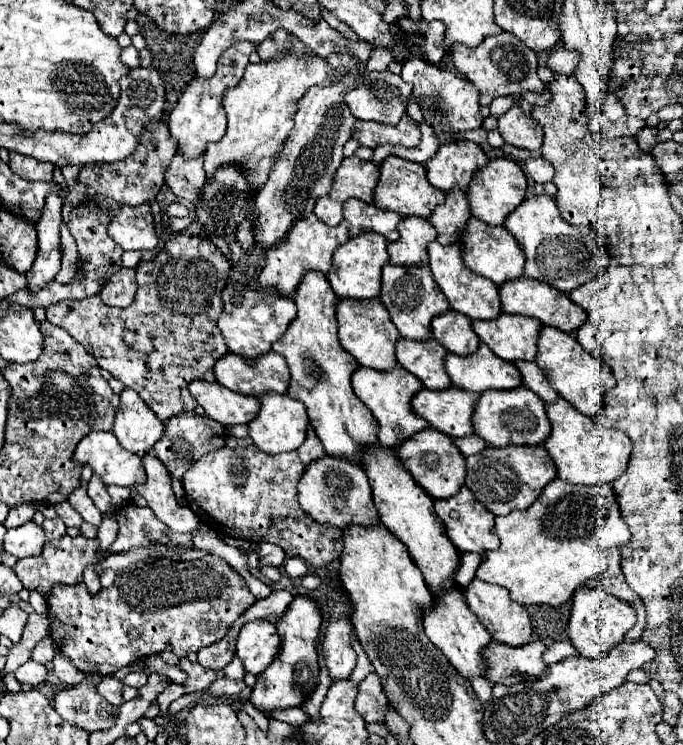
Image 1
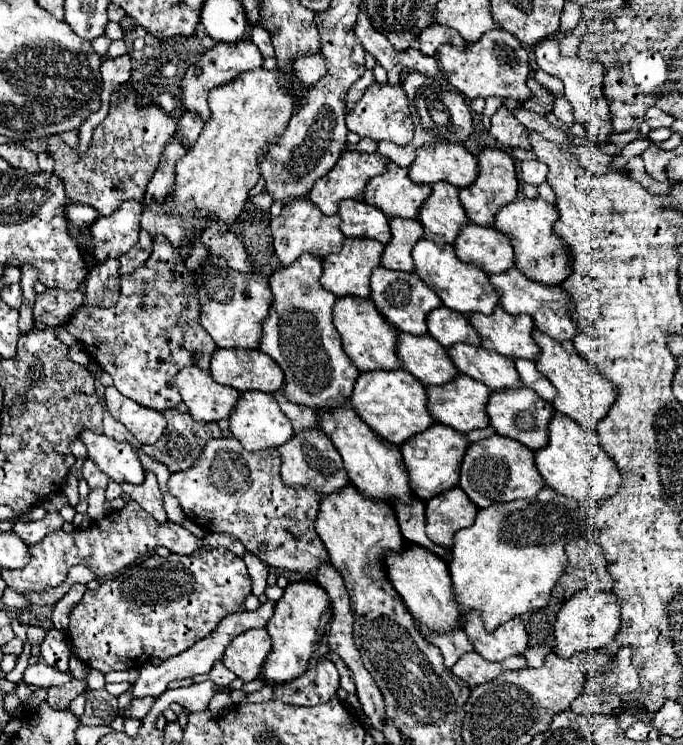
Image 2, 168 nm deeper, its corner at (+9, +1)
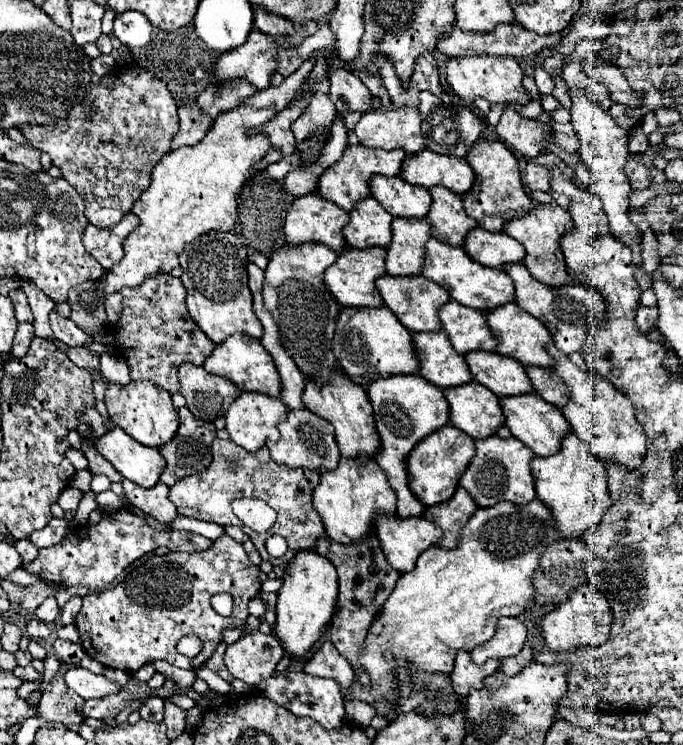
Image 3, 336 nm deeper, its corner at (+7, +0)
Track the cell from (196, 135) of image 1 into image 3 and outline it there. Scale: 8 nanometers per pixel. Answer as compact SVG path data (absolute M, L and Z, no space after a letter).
M251 31L243 45L219 57L215 77L217 81L243 77L255 83L257 89L267 89L271 85L271 77L275 71L277 47L273 39L261 31Z

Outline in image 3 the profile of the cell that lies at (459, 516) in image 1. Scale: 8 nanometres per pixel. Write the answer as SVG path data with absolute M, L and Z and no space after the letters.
M457 487L453 499L427 507L423 515L441 527L443 537L441 537L439 545L447 547L451 541L457 541L459 531L465 527L465 523L471 519L471 515L475 511L477 511L477 507L475 507L475 501L471 499L471 495L467 495L467 491L463 491L463 487Z

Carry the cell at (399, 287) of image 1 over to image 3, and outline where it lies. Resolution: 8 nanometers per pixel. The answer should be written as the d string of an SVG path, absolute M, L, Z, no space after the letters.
M383 275L377 279L377 289L385 301L385 305L397 315L397 319L409 329L409 331L439 331L441 321L439 321L439 309L445 305L451 297L447 291L437 285L431 279L425 279L423 275L417 277L393 277L393 275Z

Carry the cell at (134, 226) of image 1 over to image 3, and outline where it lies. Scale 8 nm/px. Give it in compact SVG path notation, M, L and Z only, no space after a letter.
M133 213L123 215L123 219L111 229L99 229L95 225L87 225L83 235L83 245L91 257L95 257L105 269L111 269L123 257L123 239L135 231L139 219Z

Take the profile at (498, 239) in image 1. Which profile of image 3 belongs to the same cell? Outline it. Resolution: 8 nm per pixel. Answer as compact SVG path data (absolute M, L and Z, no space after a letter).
M483 227L469 231L463 249L471 259L485 267L501 267L505 263L523 261L525 257L525 249L519 245L519 241L505 233L491 233Z

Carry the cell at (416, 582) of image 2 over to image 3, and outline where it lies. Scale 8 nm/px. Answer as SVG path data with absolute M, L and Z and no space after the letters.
M377 515L375 531L387 561L401 573L411 571L417 557L441 539L439 525L427 521L425 517L403 519L399 515Z

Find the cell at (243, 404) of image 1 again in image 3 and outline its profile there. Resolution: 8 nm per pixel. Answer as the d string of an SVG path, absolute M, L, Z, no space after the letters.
M183 363L179 367L179 383L187 409L203 421L213 421L225 415L227 407L241 395L231 381L207 373L203 367L193 363Z

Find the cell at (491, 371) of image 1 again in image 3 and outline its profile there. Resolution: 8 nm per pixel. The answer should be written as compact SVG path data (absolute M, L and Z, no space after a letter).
M471 351L465 359L475 381L491 389L497 397L513 397L533 391L525 365L517 359L499 355L497 351Z

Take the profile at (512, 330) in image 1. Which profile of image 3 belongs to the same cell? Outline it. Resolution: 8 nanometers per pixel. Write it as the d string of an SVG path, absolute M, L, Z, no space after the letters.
M509 303L495 311L489 311L487 321L489 321L489 327L495 333L495 337L501 341L497 345L497 351L501 355L509 355L523 365L537 365L537 367L547 367L547 369L555 367L553 357L545 349L553 339L551 339L549 331L543 327L543 323L539 323L539 319L535 319L533 315L527 315L527 311L519 309L515 303Z

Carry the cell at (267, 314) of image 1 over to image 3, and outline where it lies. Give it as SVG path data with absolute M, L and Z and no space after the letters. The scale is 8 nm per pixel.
M209 231L197 237L179 253L181 281L187 289L187 311L201 331L215 343L233 333L261 339L263 327L253 313L253 295L247 287L247 245L233 231Z

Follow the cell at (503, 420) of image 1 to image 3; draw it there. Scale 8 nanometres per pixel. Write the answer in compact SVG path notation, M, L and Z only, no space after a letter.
M527 393L527 395L501 399L501 407L503 407L503 413L505 413L505 425L509 427L513 437L523 441L537 457L555 455L561 449L563 437L567 433L571 433L571 425L565 419L565 415L561 413L561 409L547 403L537 393Z

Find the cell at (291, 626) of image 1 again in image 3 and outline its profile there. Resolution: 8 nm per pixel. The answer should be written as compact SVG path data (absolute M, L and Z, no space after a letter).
M299 551L291 563L287 563L287 571L283 575L283 587L277 593L277 623L275 633L291 655L301 657L311 649L315 641L323 635L325 625L331 621L337 599L337 571L333 563L319 555L317 551Z

